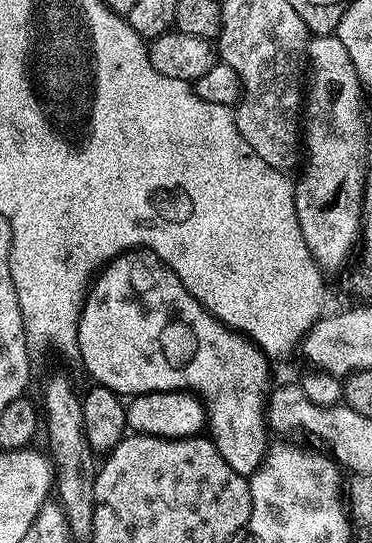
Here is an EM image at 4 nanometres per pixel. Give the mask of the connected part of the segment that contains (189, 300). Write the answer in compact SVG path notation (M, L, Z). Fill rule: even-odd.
M134 249L116 255L92 280L81 307L76 354L81 355L81 363L89 370L94 384L110 387L119 396L132 397L148 391L183 391L196 395L205 408L208 434L223 461L235 473L246 477L260 469L271 443L267 430L271 360L249 336L219 322L200 301L191 297L183 281L152 251Z

